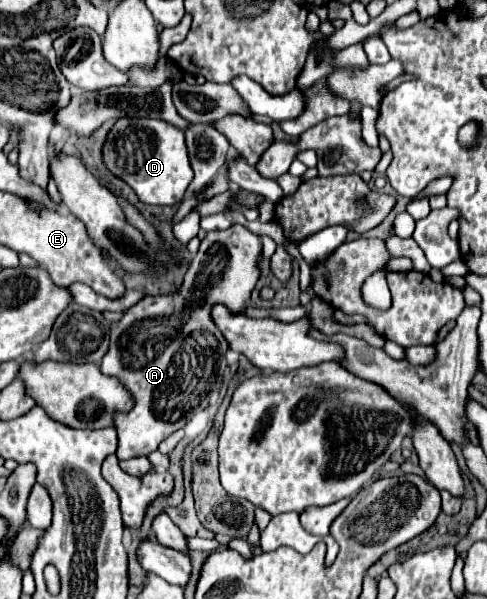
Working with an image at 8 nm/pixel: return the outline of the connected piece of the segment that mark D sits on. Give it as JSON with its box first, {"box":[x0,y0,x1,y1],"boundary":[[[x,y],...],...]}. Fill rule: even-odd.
{"box":[102,119,194,205],"boundary":[[[116,119],[102,147],[102,161],[112,175],[126,181],[138,199],[148,205],[180,203],[194,177],[184,143],[184,131],[160,119]]]}

